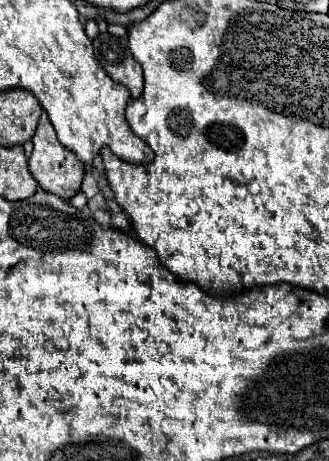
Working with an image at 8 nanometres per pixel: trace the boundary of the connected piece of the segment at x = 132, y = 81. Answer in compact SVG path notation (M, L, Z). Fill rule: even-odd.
M101 33L99 37L93 39L93 49L95 49L95 57L97 61L103 65L103 69L107 71L107 75L119 83L123 83L129 91L131 91L131 97L139 97L141 91L143 91L143 69L141 65L133 59L129 47L127 47L127 39L125 37L113 37L109 33Z

